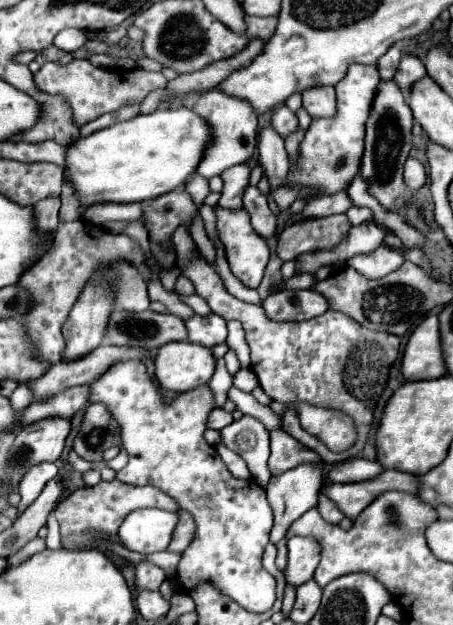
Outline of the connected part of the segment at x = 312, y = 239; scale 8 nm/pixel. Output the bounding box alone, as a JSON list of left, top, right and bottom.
[275,214,351,262]

